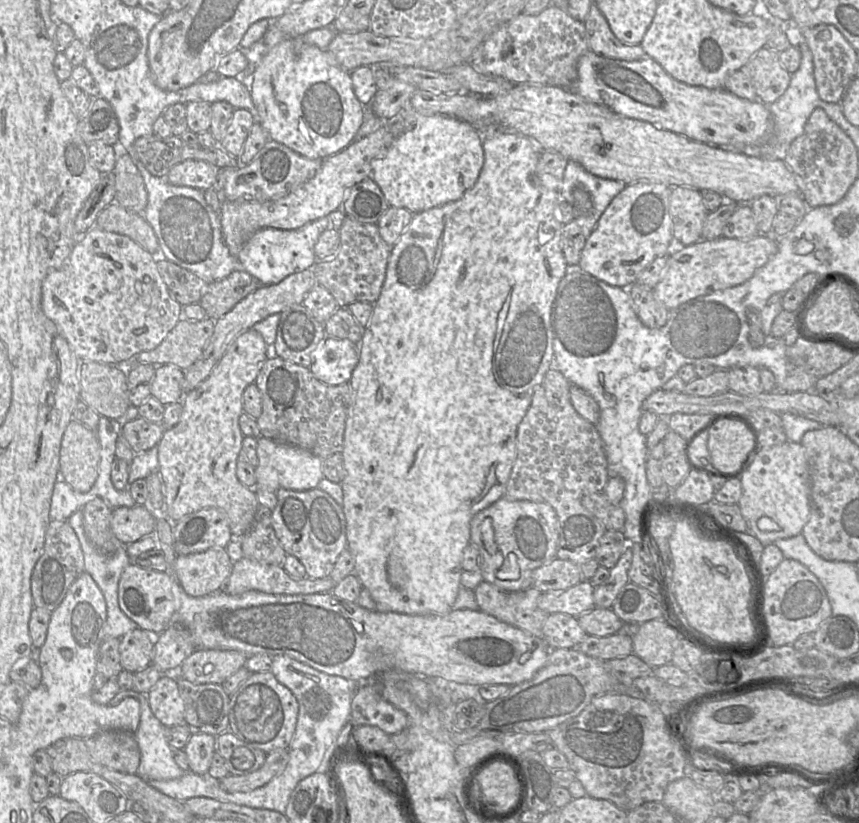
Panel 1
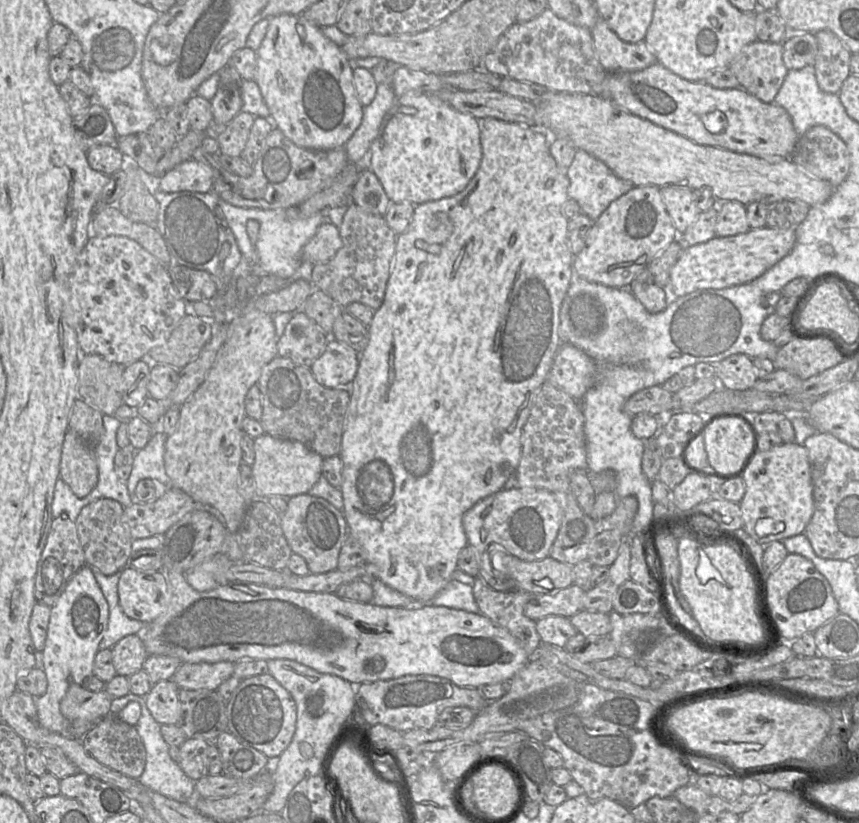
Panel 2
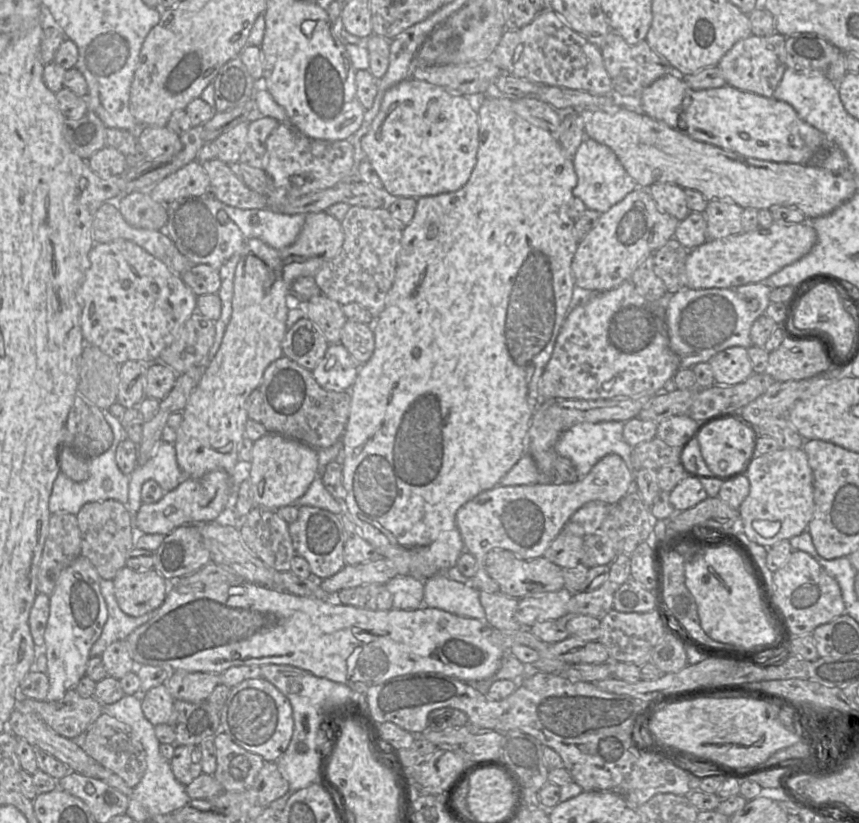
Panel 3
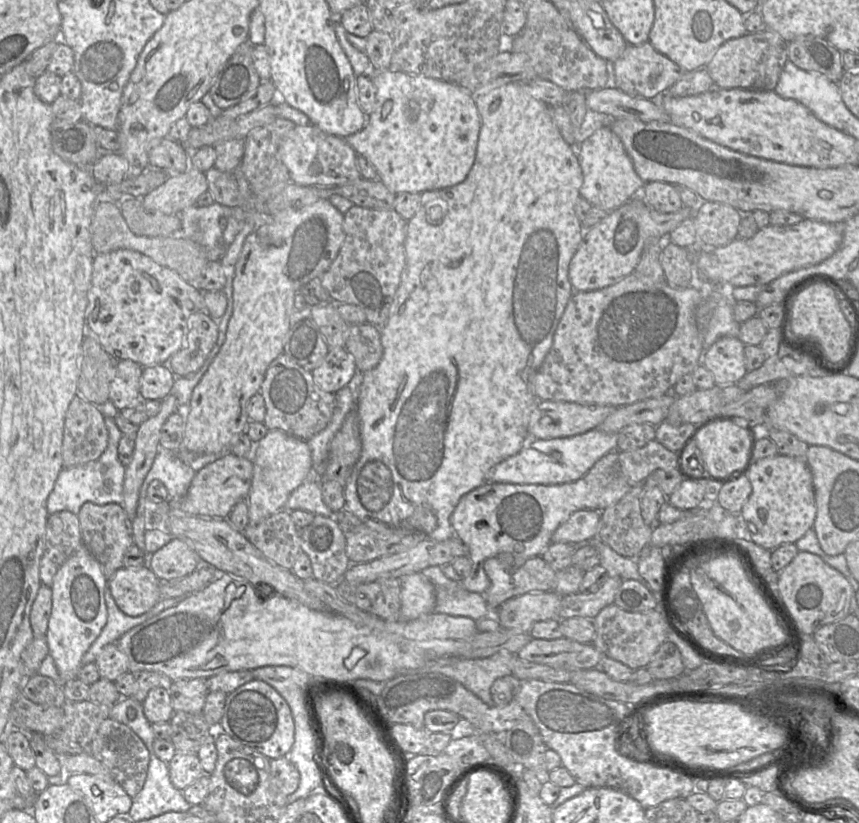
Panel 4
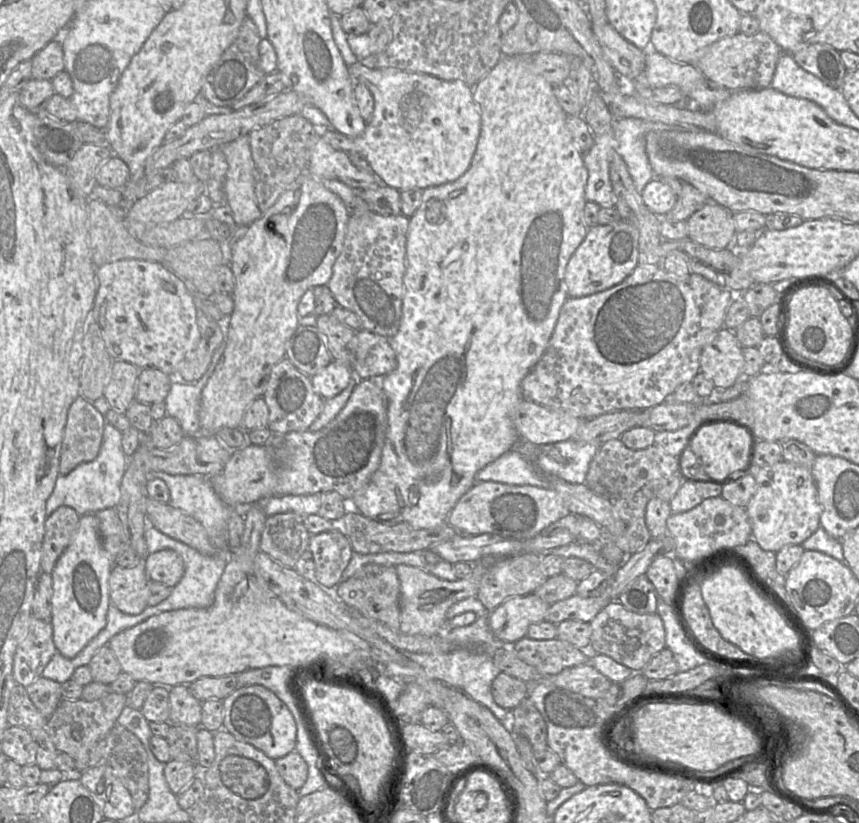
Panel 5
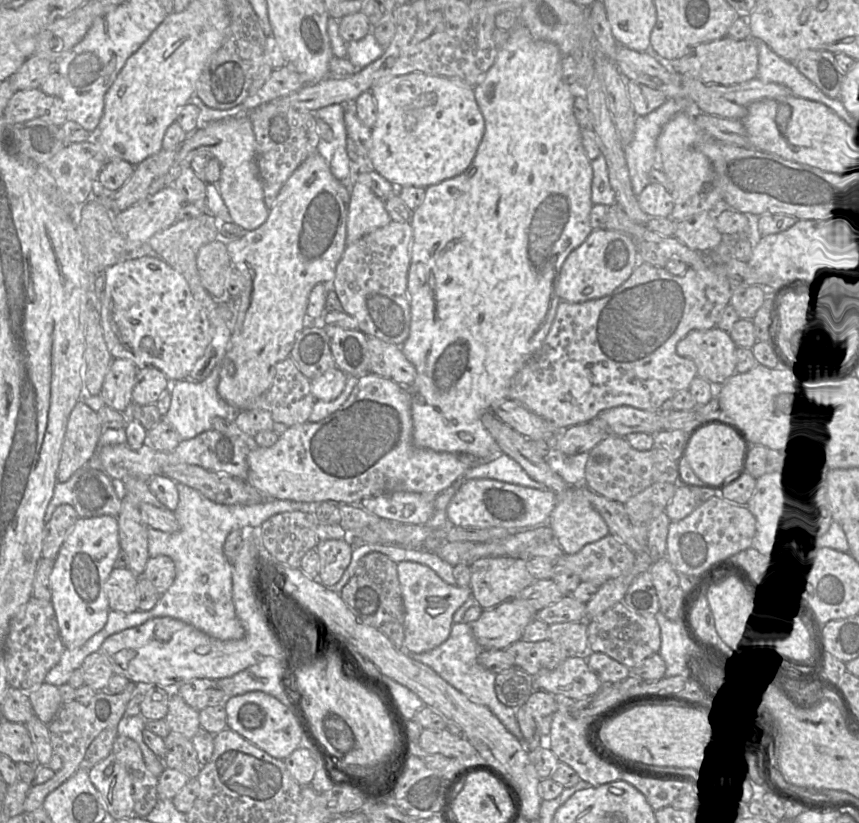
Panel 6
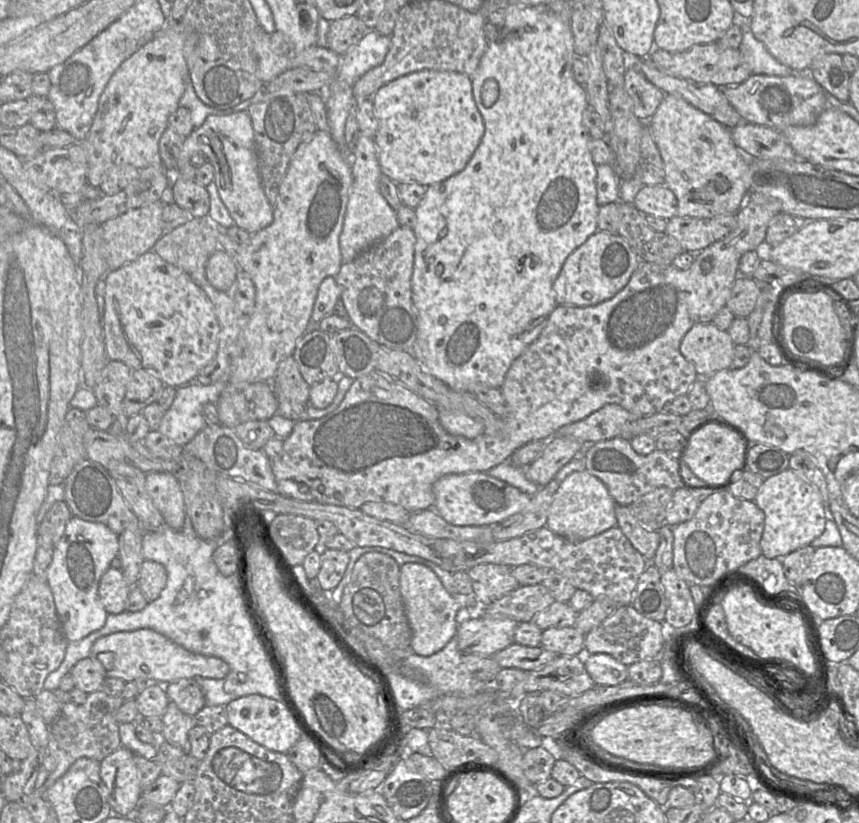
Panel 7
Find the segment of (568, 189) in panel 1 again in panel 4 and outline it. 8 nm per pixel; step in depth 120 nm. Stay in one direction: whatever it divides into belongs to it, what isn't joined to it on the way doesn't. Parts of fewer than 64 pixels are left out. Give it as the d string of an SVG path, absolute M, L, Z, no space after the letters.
M609 126L597 129L586 140L578 144L576 151L583 174L580 196L591 206L613 211L633 197L641 195L645 182L636 173L620 138Z

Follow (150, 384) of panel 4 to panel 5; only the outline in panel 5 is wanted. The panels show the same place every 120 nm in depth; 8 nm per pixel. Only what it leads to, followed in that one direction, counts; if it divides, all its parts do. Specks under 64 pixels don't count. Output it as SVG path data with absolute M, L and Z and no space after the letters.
M157 368L140 369L135 386L135 400L146 404L162 402L171 384L169 375Z

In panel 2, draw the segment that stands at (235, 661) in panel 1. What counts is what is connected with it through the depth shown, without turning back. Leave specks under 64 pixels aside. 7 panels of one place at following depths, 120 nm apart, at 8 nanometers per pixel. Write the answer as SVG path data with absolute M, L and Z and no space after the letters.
M221 661L216 663L182 663L172 680L179 689L217 690L218 687L233 675L235 663Z

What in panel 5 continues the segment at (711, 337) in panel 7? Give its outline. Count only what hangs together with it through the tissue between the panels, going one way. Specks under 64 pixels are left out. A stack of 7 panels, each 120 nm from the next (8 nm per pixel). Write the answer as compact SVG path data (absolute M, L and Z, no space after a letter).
M723 327L716 337L704 347L700 358L700 371L713 382L717 390L730 388L743 377L742 345L733 330Z

